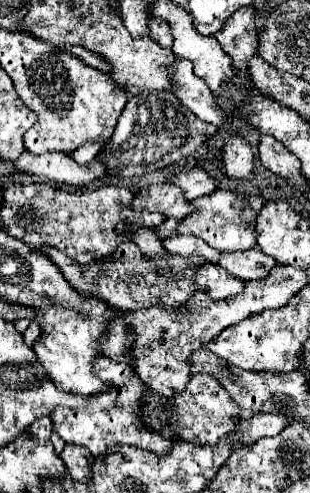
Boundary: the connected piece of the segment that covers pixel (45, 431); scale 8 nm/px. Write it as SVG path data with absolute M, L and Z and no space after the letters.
M50 417L36 419L36 421L26 429L26 435L30 435L30 439L38 439L40 443L48 441L50 435L52 435L52 421L50 421Z

